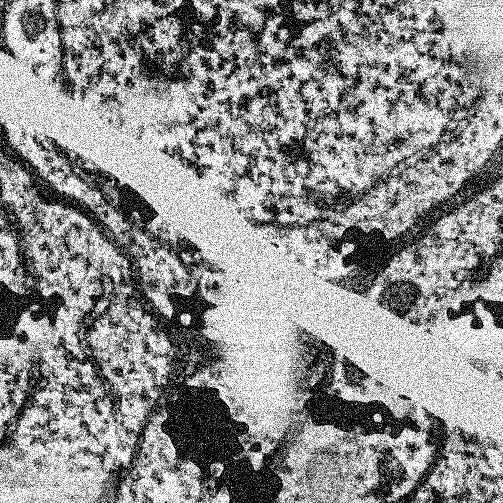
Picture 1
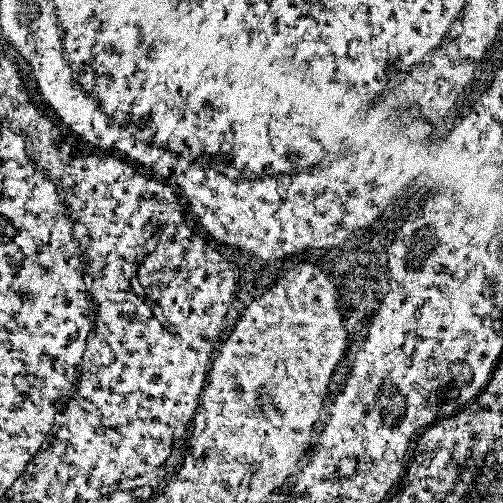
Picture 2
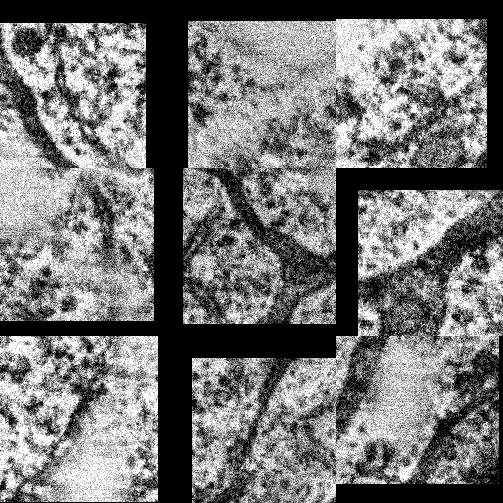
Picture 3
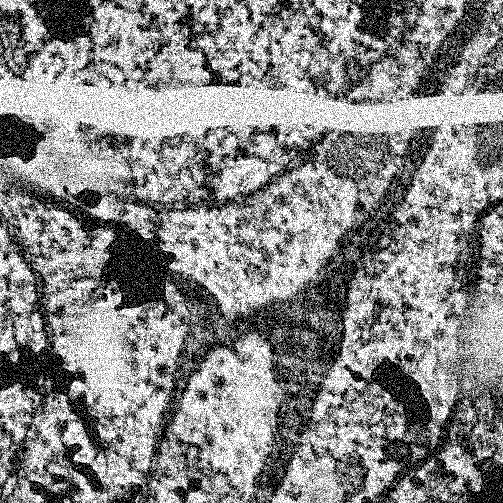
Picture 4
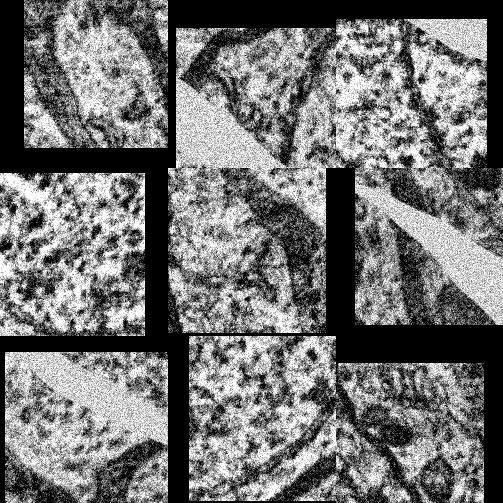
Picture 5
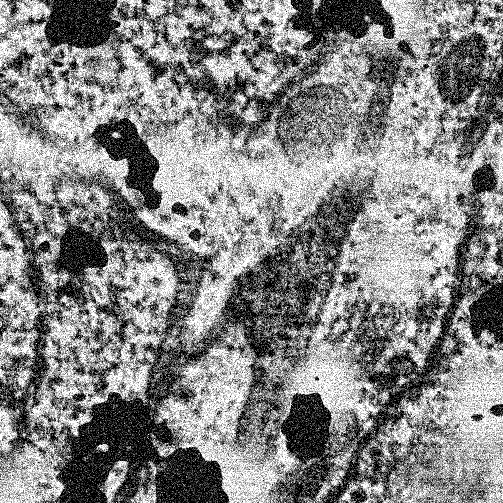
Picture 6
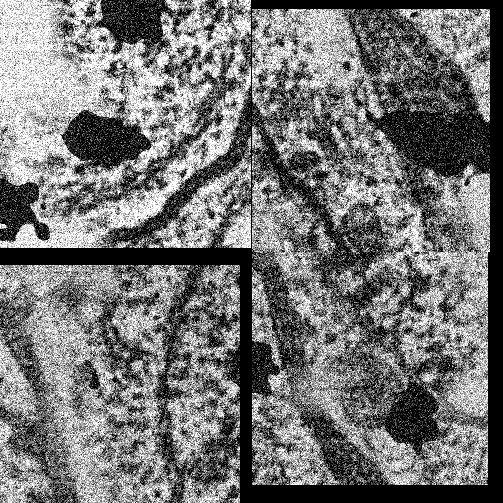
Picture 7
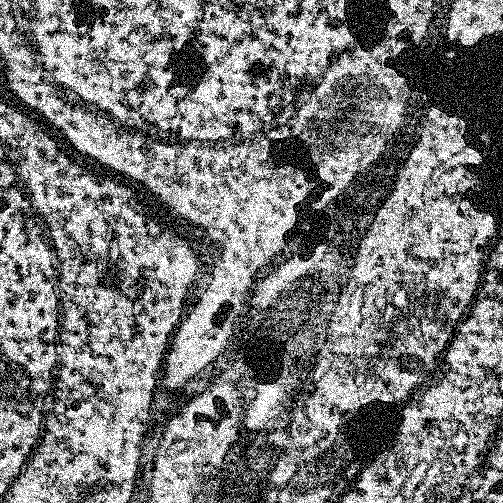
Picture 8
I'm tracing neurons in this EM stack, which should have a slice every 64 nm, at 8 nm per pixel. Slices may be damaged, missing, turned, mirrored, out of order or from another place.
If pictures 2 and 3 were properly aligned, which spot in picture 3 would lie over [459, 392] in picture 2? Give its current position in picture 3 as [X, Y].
[482, 383]

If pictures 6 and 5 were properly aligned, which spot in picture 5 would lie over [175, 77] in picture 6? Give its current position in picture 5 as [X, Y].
[89, 250]

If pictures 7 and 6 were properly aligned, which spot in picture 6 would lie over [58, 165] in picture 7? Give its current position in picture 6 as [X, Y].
[133, 115]

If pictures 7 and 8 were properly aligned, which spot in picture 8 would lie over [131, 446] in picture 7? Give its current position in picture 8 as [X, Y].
[88, 370]

